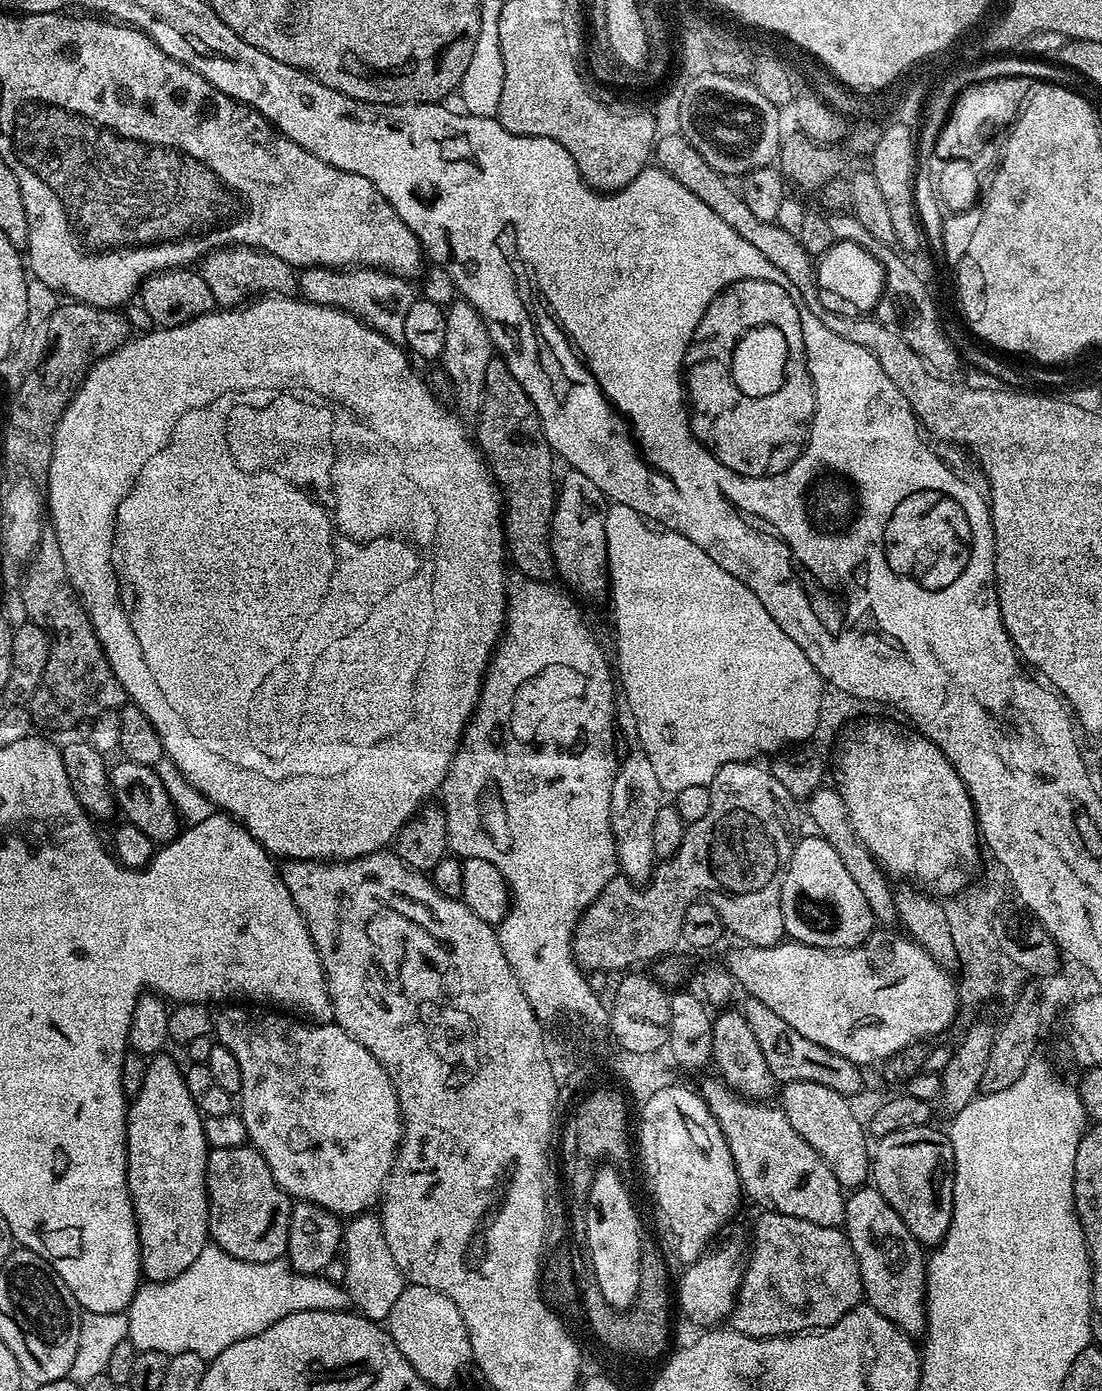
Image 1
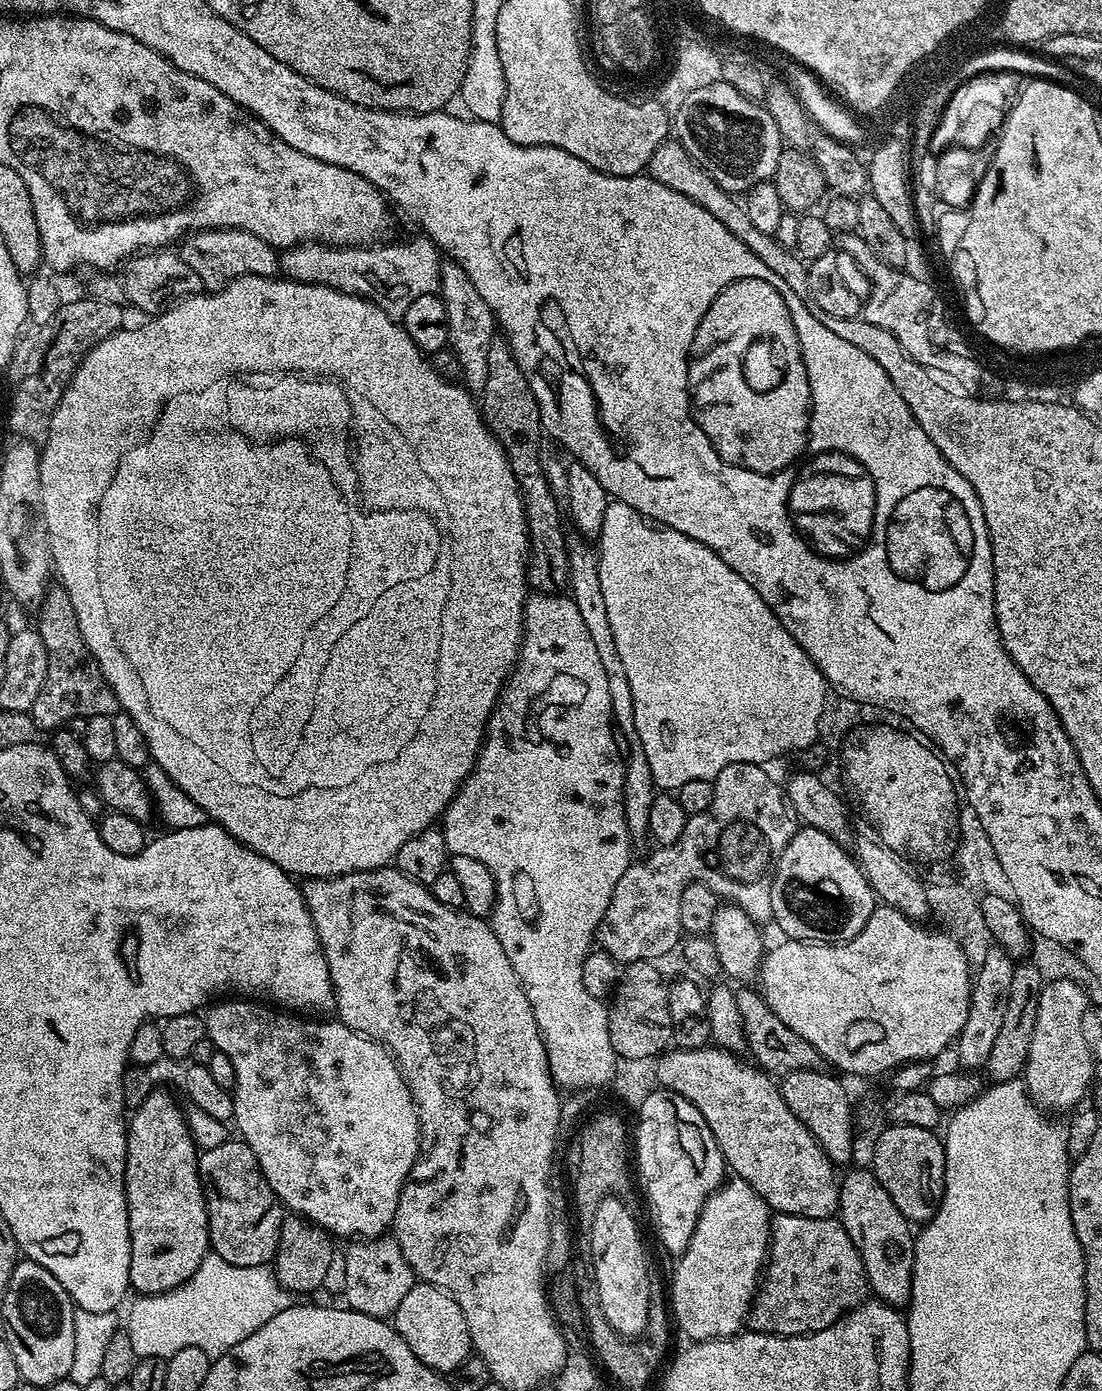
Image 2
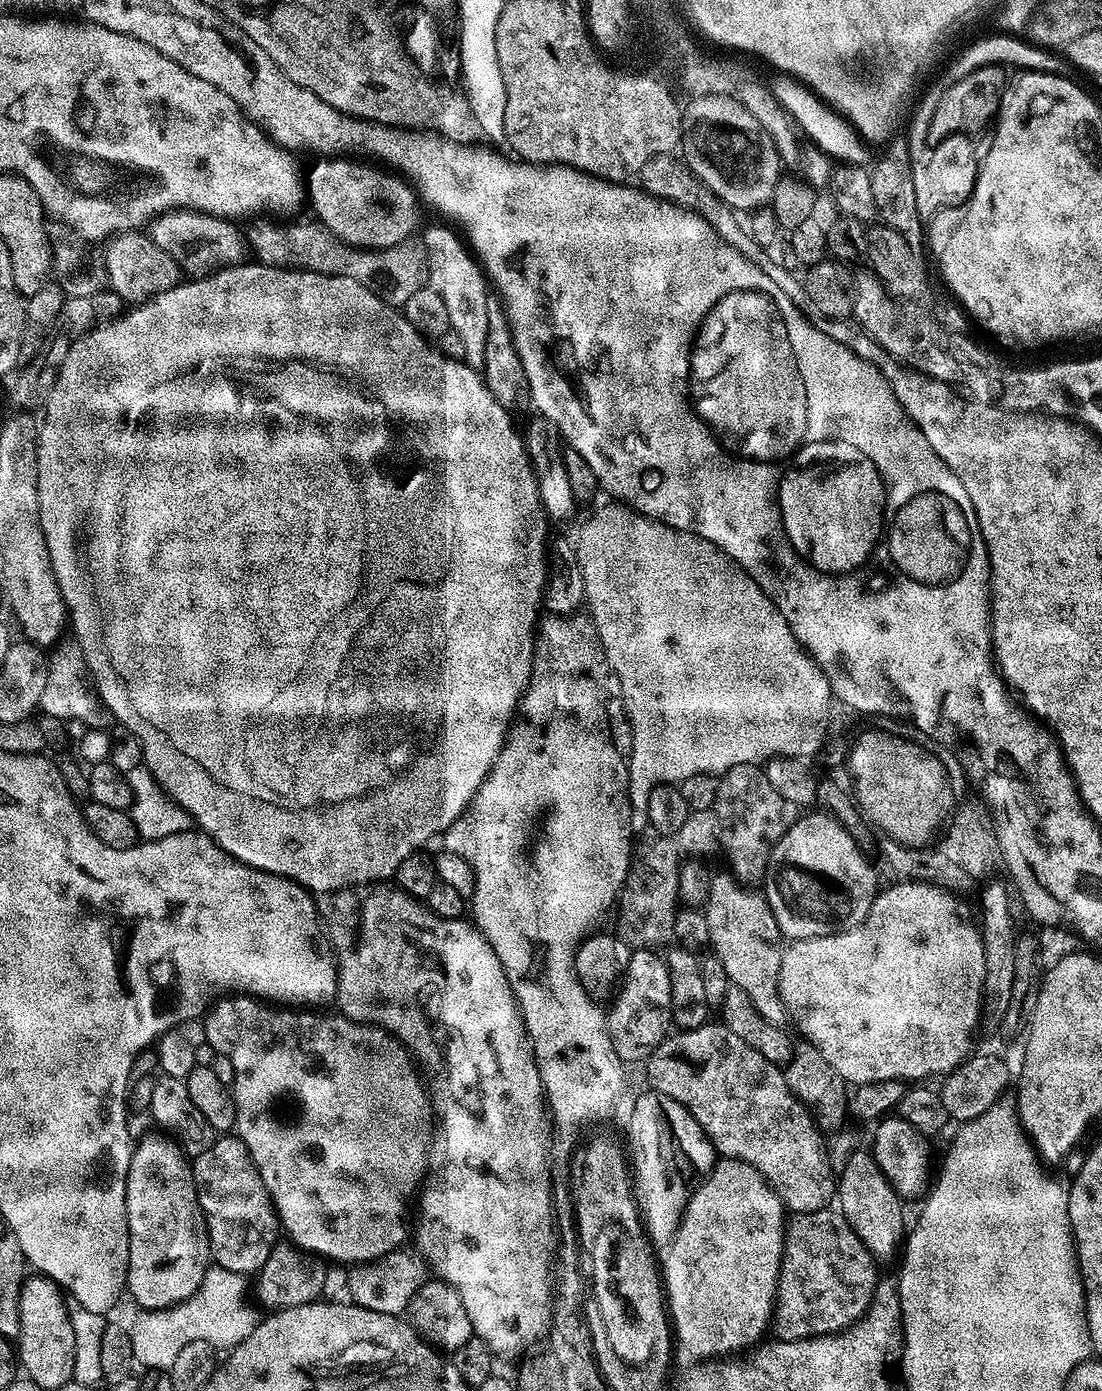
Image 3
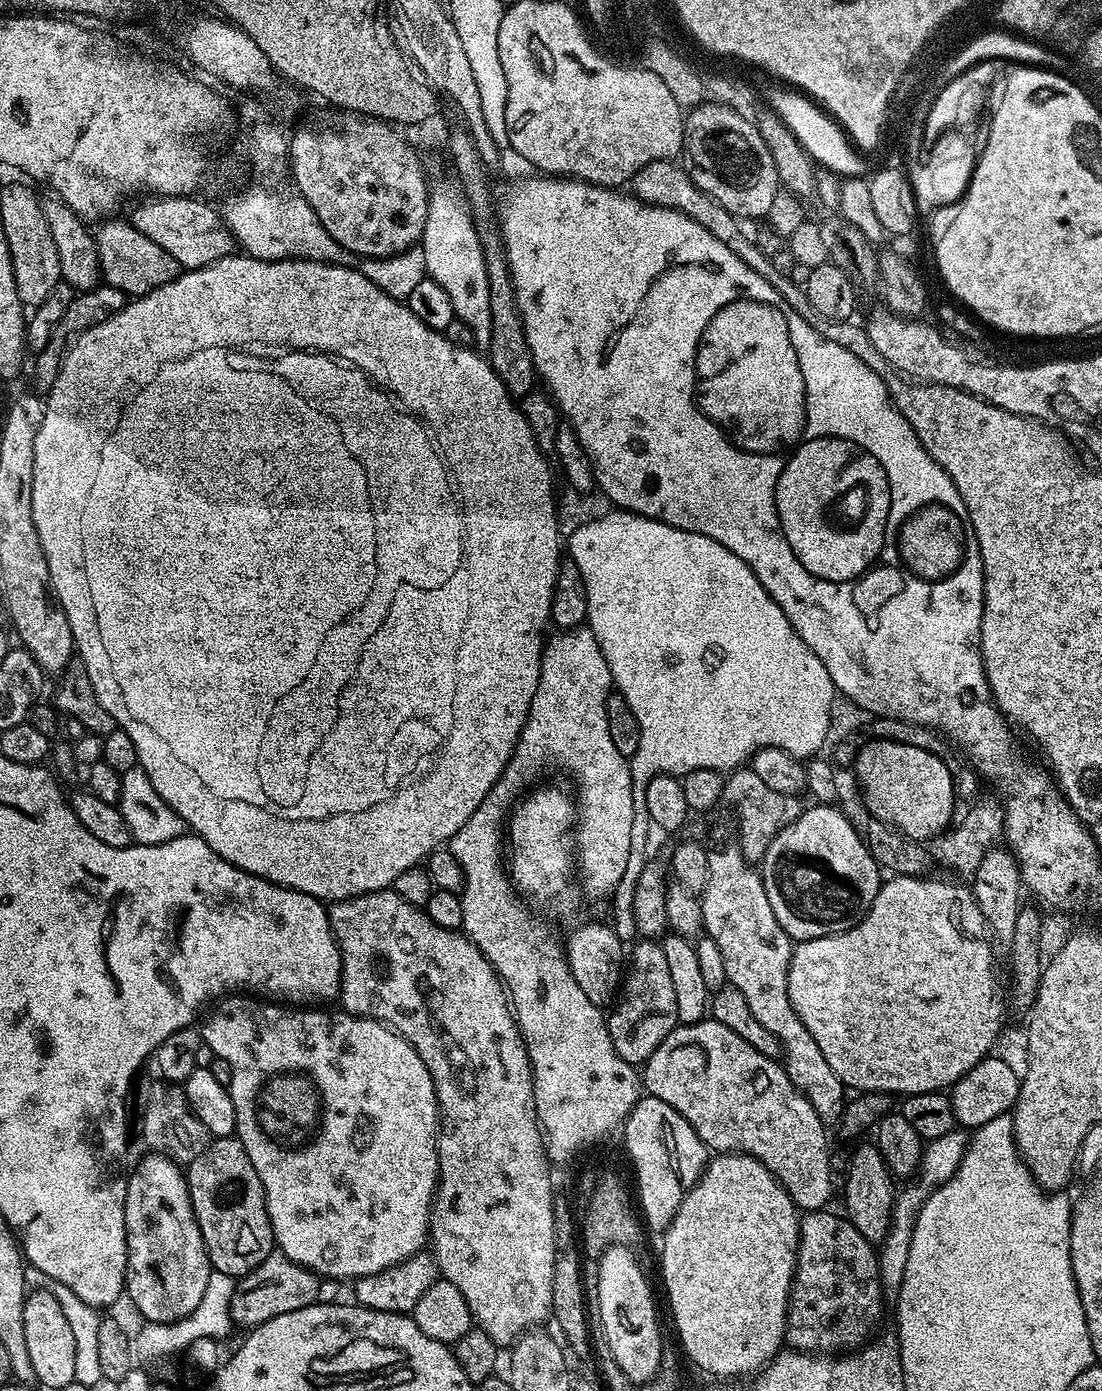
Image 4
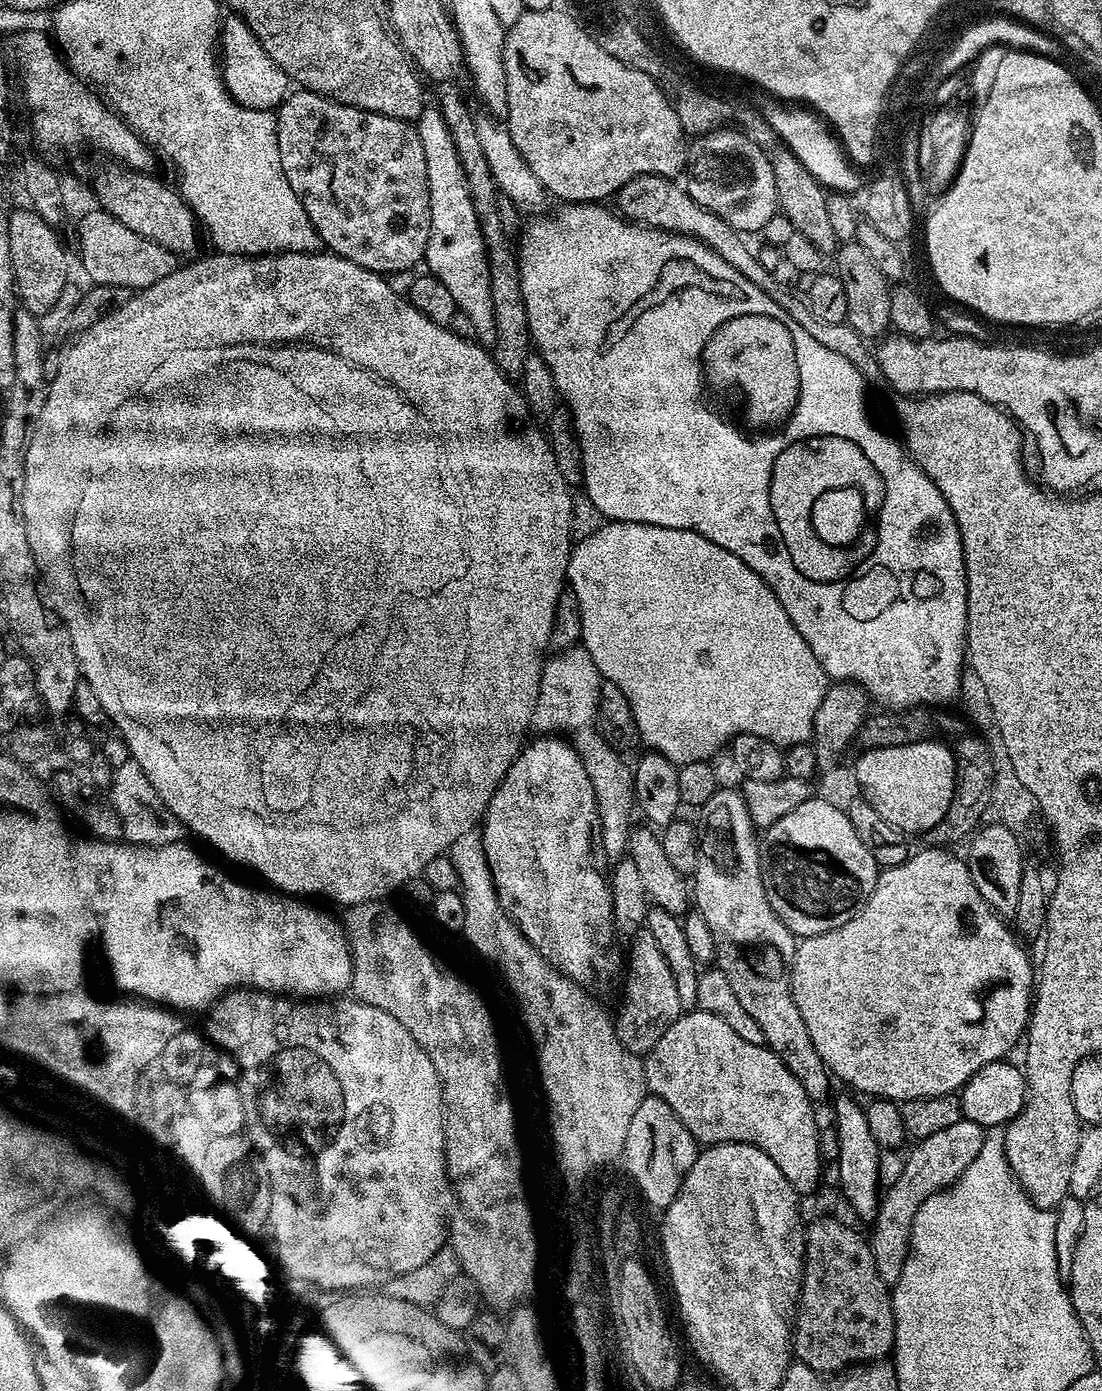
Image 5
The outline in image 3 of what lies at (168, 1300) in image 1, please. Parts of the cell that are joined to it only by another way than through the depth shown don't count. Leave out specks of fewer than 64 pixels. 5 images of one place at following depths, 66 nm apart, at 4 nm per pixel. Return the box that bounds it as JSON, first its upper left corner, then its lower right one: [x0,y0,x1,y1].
[130,1267,258,1370]

